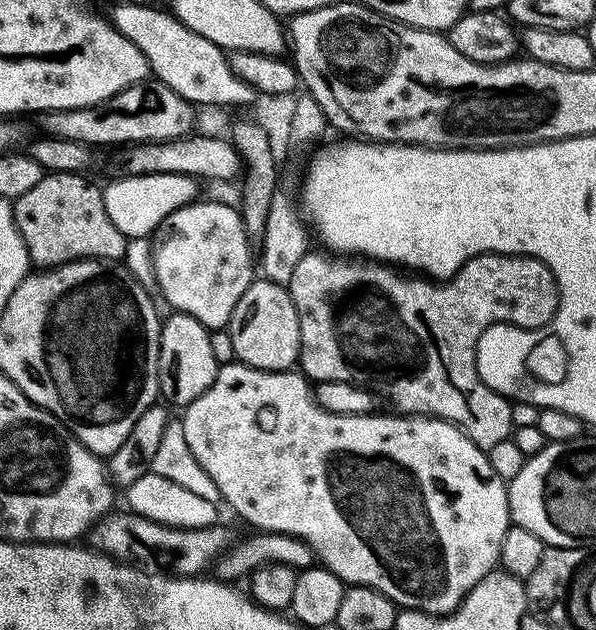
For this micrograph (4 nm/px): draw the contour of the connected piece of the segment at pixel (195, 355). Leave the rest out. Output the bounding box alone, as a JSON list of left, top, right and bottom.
[158,311,220,407]

